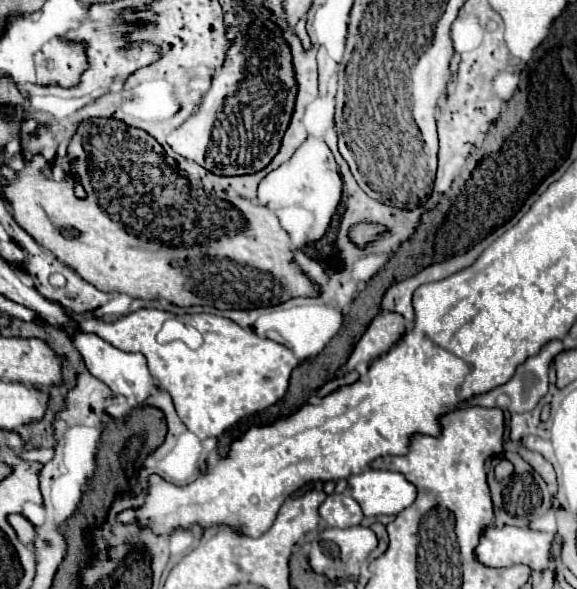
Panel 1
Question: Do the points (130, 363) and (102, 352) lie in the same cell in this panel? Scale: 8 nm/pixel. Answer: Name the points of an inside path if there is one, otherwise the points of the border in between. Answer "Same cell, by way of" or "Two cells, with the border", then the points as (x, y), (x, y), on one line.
Same cell, by way of (116, 362)

